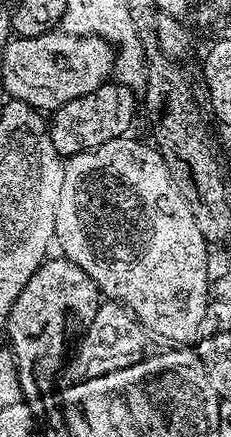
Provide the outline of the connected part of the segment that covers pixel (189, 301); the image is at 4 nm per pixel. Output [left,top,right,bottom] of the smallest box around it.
[55,135,211,346]

